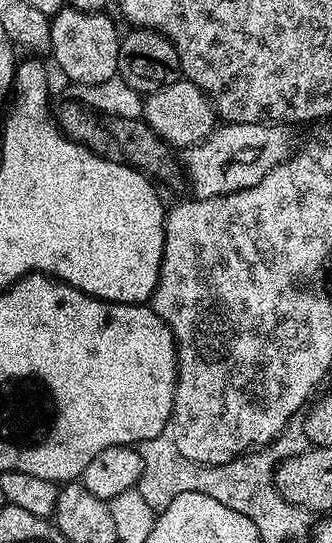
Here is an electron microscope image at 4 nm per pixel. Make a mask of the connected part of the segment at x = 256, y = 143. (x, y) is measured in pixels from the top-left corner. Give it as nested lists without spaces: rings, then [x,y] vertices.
[[[222,123],[206,141],[184,153],[187,176],[193,182],[192,195],[209,200],[213,196],[229,196],[233,192],[254,188],[271,174],[271,170],[290,159],[294,149],[289,132],[290,129],[283,124]]]

